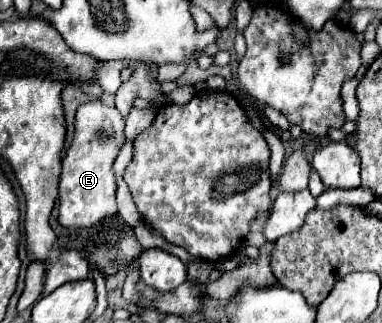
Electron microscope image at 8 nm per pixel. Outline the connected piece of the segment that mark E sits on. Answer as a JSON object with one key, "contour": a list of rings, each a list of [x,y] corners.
{"contour":[[[101,101],[83,103],[75,115],[75,137],[63,157],[59,187],[59,223],[67,229],[95,227],[107,217],[117,215],[113,163],[125,145],[125,121],[115,107]]]}

